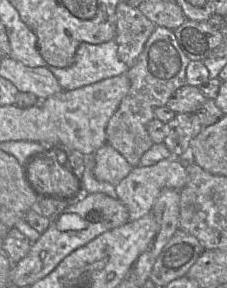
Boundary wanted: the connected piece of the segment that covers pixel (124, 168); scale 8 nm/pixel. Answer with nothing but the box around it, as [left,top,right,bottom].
[93,144,132,185]

